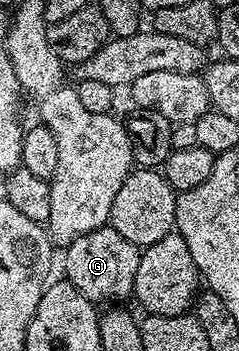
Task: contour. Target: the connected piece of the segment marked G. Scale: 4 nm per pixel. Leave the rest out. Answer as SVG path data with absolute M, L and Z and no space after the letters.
M109 225L100 229L92 229L92 233L84 233L84 237L76 237L64 248L66 260L62 267L66 270L64 275L65 282L76 285L88 301L96 305L102 305L105 299L114 299L110 301L122 301L118 299L130 299L134 294L136 285L136 269L140 265L141 250L132 245L132 241L120 237L116 229Z

